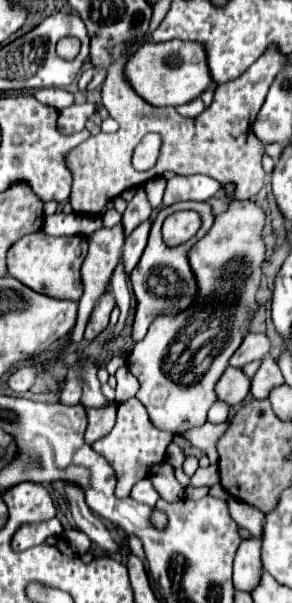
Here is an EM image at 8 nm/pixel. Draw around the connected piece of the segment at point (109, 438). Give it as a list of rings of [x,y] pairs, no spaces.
[[[136,397],[120,403],[114,429],[92,445],[92,449],[100,453],[116,471],[116,477],[118,477],[118,485],[115,488],[116,497],[128,497],[128,491],[132,489],[132,485],[144,477],[146,465],[152,465],[164,459],[166,447],[170,445],[172,437],[174,435],[168,435],[168,431],[160,431],[150,423],[144,405]]]

